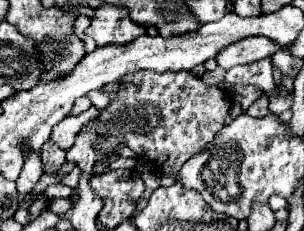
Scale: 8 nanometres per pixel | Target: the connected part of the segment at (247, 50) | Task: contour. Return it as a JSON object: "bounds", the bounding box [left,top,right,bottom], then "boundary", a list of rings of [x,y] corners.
{"bounds":[215,38,279,70],"boundary":[[[243,38],[243,40],[223,48],[223,52],[219,52],[219,56],[215,56],[215,60],[217,60],[217,64],[221,68],[229,70],[229,68],[233,68],[237,64],[251,64],[251,62],[269,58],[277,50],[279,50],[279,44],[275,44],[273,40],[267,40],[267,38]]]}

